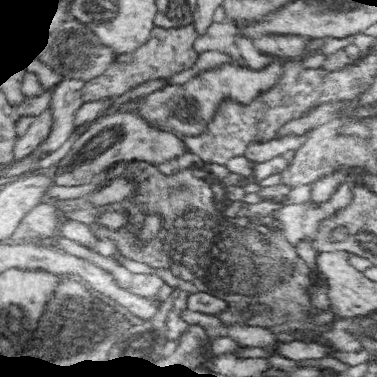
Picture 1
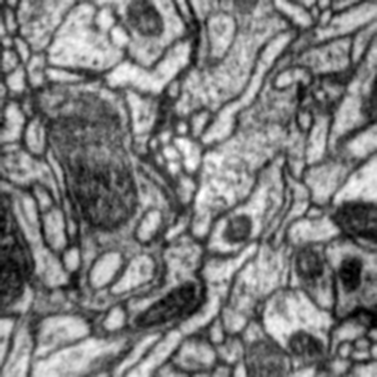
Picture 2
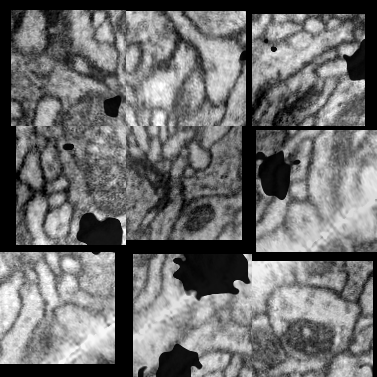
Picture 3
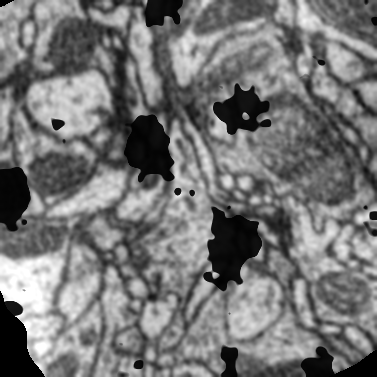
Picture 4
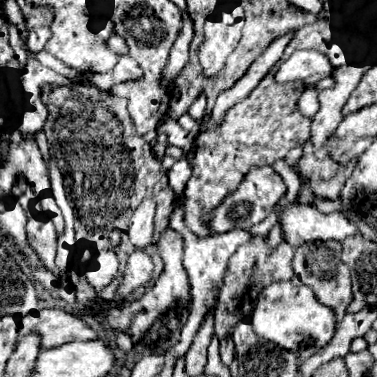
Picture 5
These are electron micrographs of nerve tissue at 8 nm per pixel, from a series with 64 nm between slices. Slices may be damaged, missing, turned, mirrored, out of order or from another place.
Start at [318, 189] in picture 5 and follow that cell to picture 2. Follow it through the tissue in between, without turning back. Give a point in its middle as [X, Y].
[325, 181]

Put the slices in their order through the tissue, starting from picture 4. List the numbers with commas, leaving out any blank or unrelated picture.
4, 5, 2, 1, 3

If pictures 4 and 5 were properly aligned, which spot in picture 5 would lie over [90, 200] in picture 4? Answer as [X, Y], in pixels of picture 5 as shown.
[305, 219]

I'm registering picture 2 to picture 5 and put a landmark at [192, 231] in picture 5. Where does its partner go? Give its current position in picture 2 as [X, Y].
[204, 243]

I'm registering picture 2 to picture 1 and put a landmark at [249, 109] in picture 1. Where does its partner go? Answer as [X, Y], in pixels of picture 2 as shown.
[254, 170]

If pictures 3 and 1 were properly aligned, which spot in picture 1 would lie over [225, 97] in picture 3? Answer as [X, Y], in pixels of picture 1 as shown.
[332, 126]

